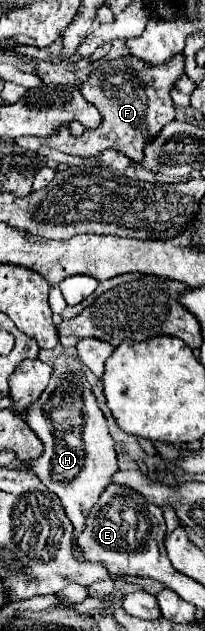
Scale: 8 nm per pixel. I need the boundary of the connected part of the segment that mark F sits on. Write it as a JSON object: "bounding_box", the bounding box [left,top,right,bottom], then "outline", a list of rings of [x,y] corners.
{"bounding_box":[16,56,186,162],"outline":[[[120,56],[114,60],[98,60],[94,62],[94,70],[82,82],[82,96],[94,104],[102,114],[102,126],[84,132],[82,136],[74,138],[62,128],[58,134],[50,138],[36,138],[36,136],[20,136],[16,138],[22,146],[48,146],[72,156],[98,156],[98,152],[106,148],[114,148],[124,152],[132,162],[142,160],[142,150],[148,140],[152,140],[166,122],[172,122],[176,112],[172,106],[170,92],[174,90],[176,82],[184,72],[186,56],[172,56],[168,64],[144,64],[144,60],[136,60],[136,56]]]}

